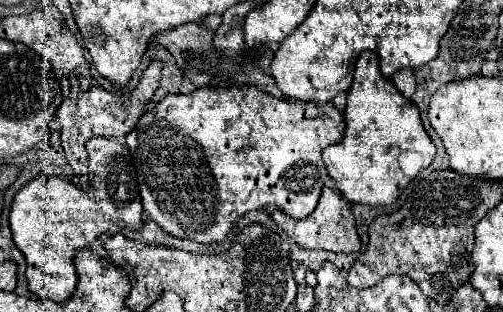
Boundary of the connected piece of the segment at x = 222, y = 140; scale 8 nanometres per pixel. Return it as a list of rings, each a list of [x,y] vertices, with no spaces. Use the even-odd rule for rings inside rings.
[[[243,85],[243,87],[227,87],[227,89],[213,89],[213,87],[199,87],[193,93],[175,93],[175,95],[167,95],[163,101],[159,101],[155,105],[155,113],[153,117],[147,119],[147,123],[139,123],[129,135],[127,135],[127,147],[133,155],[133,165],[137,171],[137,183],[139,183],[139,193],[143,199],[143,209],[145,213],[161,225],[161,229],[165,229],[167,233],[175,235],[175,237],[185,237],[185,239],[195,239],[199,243],[217,243],[223,241],[223,237],[229,233],[229,229],[235,225],[235,221],[245,215],[251,209],[265,209],[269,205],[275,205],[279,209],[283,209],[285,213],[289,213],[295,219],[303,219],[307,217],[321,195],[327,171],[325,171],[325,163],[321,161],[321,151],[339,141],[343,137],[345,131],[345,121],[343,121],[343,113],[333,105],[333,103],[315,103],[315,101],[297,101],[291,97],[285,99],[277,99],[253,85]]]

